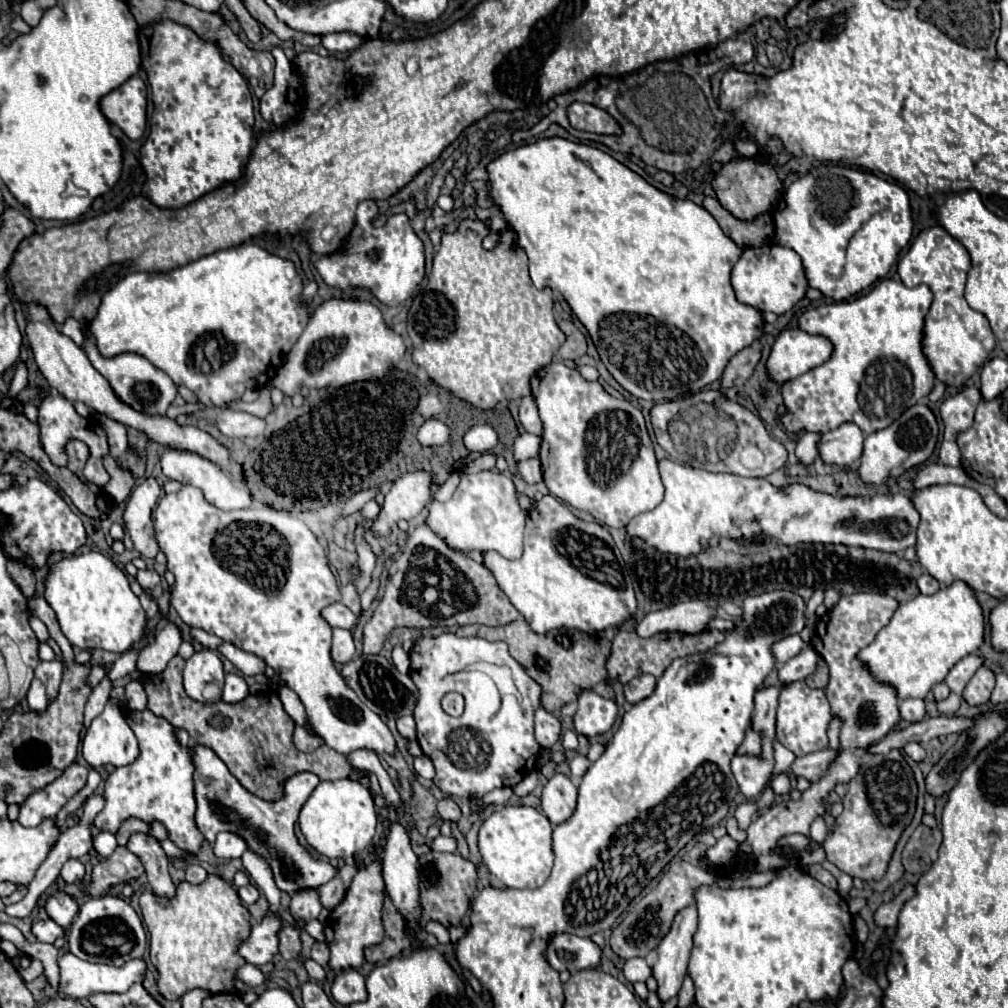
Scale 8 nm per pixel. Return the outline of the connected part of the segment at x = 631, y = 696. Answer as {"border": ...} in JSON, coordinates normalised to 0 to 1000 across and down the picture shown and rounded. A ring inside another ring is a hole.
{"border":[[[637,669],[619,681],[619,690],[625,698],[633,698],[635,694],[643,692],[649,687],[649,681],[651,681],[651,673],[647,669]]]}

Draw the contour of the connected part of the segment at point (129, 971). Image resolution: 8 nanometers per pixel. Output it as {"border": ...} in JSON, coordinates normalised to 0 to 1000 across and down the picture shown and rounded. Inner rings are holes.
{"border":[[[69,944],[58,952],[58,958],[60,958],[58,984],[77,992],[87,990],[93,984],[125,984],[131,976],[143,972],[143,962],[145,962],[143,952],[129,952],[129,956],[123,956],[121,960],[109,960],[107,956],[89,956],[85,952],[77,952]]]}

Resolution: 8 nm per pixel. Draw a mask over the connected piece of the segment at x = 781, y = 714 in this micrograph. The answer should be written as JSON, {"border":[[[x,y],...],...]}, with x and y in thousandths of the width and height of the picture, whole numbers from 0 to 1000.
{"border":[[[788,677],[774,685],[772,692],[772,714],[770,714],[770,730],[776,740],[786,744],[790,750],[798,750],[804,746],[812,746],[821,742],[821,720],[825,714],[823,698],[819,694],[817,685],[804,683],[800,677]]]}

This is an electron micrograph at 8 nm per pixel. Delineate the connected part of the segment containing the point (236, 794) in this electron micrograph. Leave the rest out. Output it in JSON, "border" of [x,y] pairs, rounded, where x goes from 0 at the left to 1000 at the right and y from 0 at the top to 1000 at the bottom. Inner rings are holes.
{"border":[[[200,738],[190,740],[190,758],[192,758],[192,788],[194,788],[194,819],[206,835],[212,835],[218,825],[230,825],[242,831],[246,843],[264,853],[270,861],[272,875],[276,883],[292,887],[300,883],[315,883],[319,877],[333,871],[335,861],[323,853],[312,851],[294,831],[292,819],[296,815],[298,802],[315,780],[315,770],[308,766],[298,766],[288,771],[282,778],[282,792],[266,796],[246,786],[224,762],[224,758]]]}

